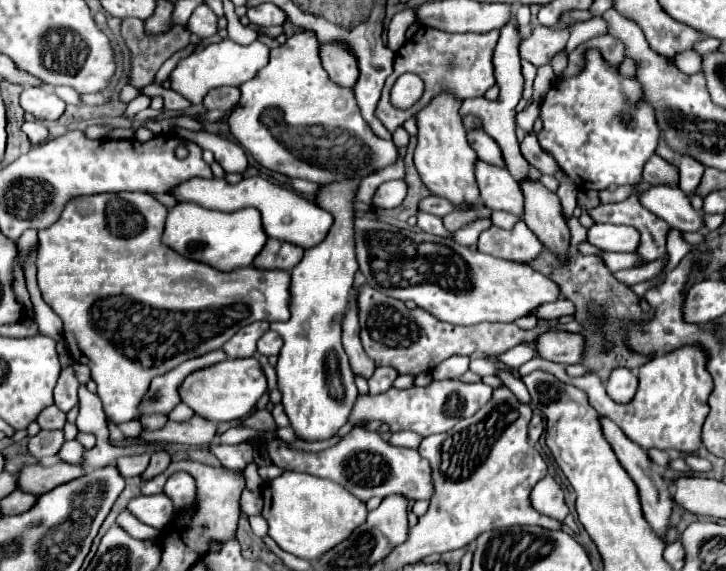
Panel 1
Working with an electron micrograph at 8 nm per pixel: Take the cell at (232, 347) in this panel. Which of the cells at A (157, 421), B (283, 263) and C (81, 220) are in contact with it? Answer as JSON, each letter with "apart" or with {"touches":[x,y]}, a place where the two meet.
{"A":"apart","B":"apart","C":{"touches":[242,327]}}

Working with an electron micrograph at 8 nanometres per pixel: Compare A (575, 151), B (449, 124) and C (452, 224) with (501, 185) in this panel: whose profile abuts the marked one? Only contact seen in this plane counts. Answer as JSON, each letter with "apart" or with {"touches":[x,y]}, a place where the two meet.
{"A":"apart","B":{"touches":[477,182]},"C":{"touches":[487,207]}}

